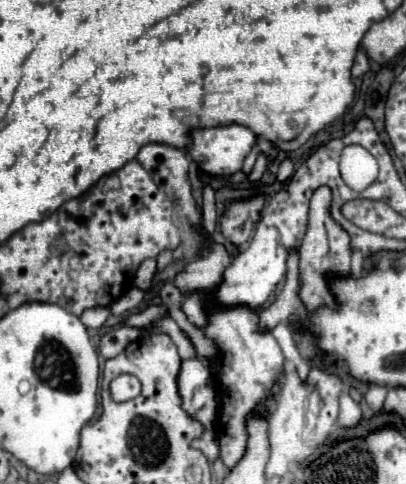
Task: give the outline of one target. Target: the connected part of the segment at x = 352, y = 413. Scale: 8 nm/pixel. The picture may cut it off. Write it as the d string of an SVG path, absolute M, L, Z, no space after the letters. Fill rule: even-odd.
M344 392L340 396L340 416L338 416L338 424L350 428L350 426L356 426L360 420L362 420L362 412L360 412L358 402L354 402L348 392Z

